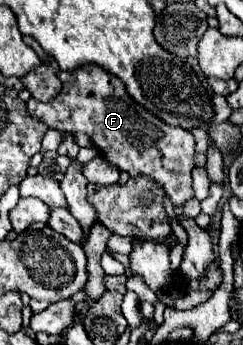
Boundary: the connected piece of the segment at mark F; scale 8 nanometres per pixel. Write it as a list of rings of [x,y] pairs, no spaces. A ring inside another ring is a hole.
[[[84,65],[76,71],[58,71],[62,91],[56,99],[40,103],[30,99],[26,103],[28,113],[52,129],[66,133],[86,133],[98,147],[104,159],[126,171],[130,177],[148,175],[158,181],[168,193],[174,207],[182,207],[194,197],[192,191],[192,169],[194,169],[194,137],[182,127],[168,127],[160,123],[150,111],[144,111],[124,91],[124,83],[114,75],[98,69],[96,65]]]

